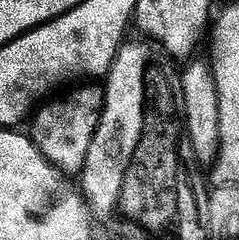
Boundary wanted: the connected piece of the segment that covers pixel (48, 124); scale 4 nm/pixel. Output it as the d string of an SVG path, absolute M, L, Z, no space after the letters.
M84 84L74 92L52 102L41 105L33 117L30 137L36 147L42 151L49 163L65 175L81 173L86 156L89 154L93 134L97 130L98 120L104 110L104 90L98 84Z

